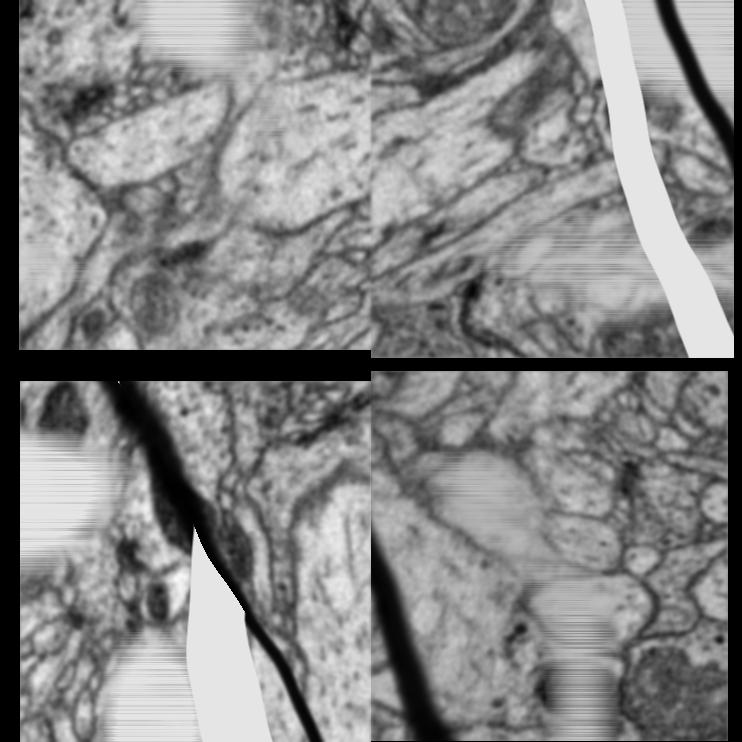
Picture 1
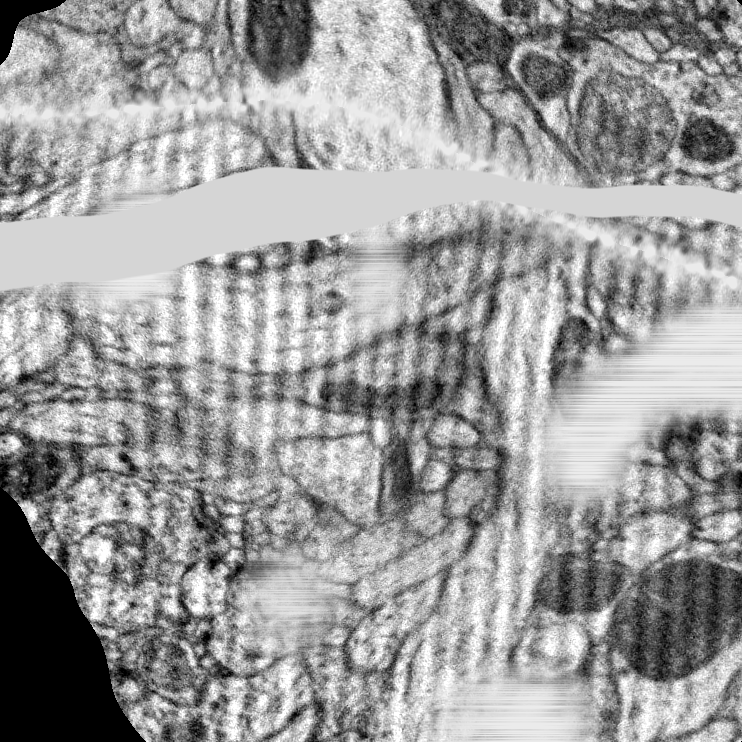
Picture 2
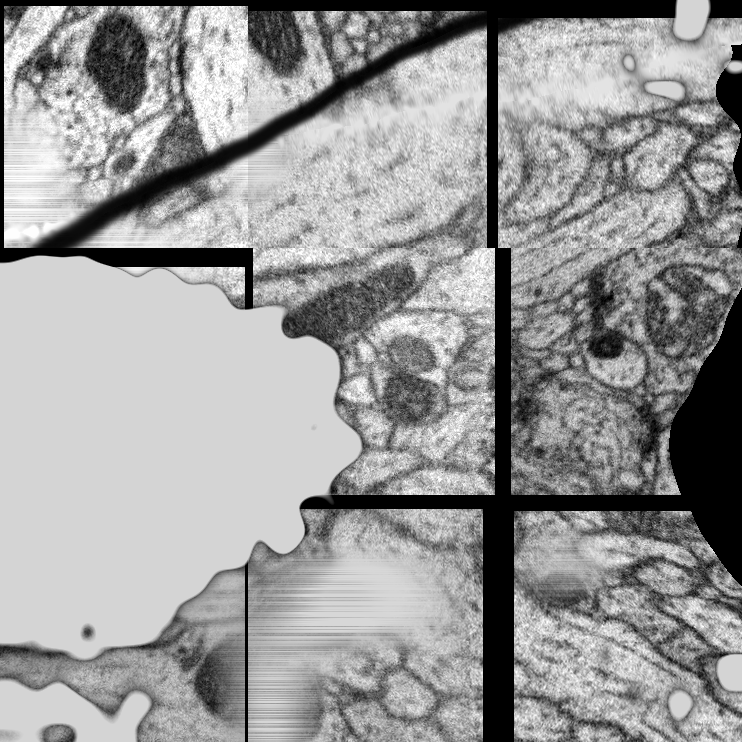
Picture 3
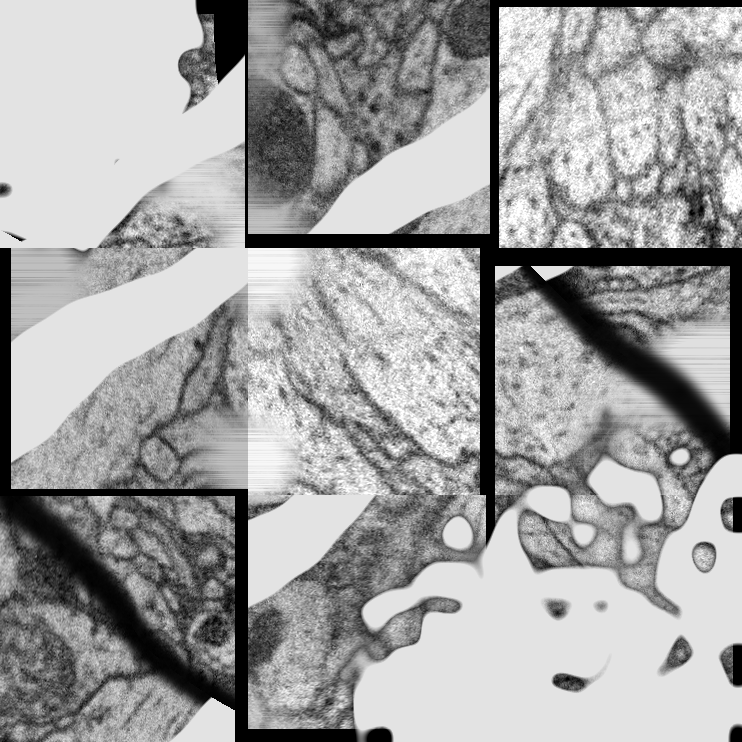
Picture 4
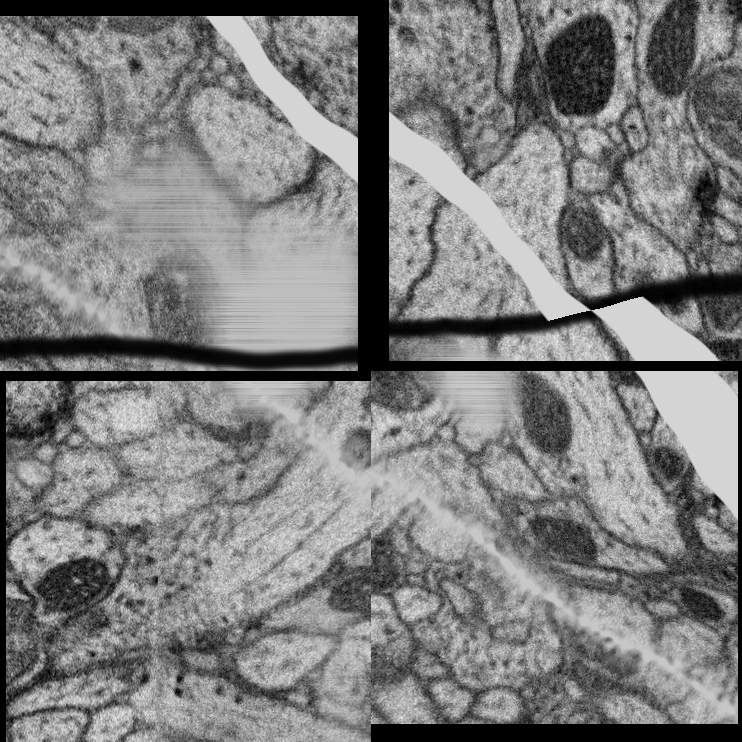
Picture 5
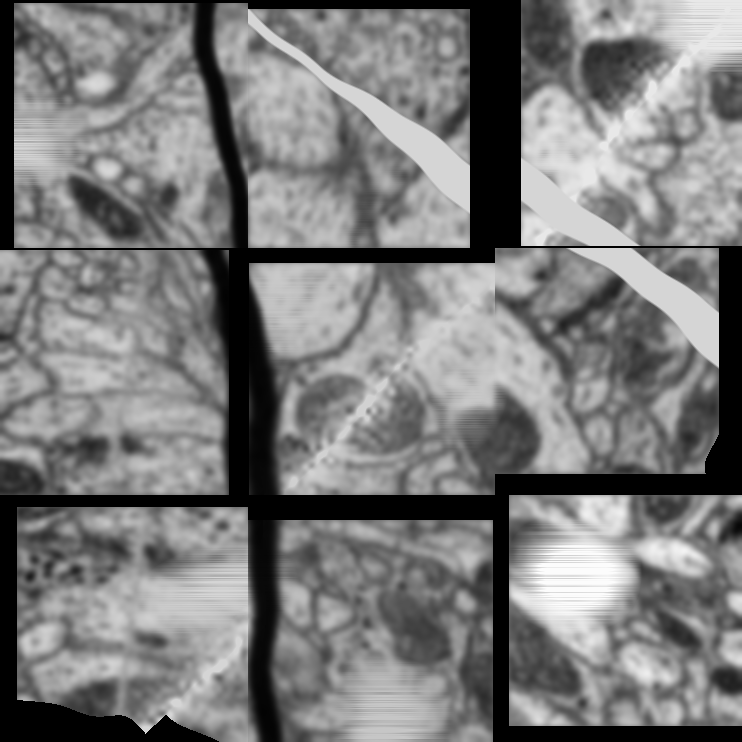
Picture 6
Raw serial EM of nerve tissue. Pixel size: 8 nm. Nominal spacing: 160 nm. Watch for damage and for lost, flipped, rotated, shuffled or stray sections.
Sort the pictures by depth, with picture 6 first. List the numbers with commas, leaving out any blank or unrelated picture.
6, 5, 1, 4, 2, 3

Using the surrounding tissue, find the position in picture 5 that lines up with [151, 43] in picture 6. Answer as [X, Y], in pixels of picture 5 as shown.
[46, 135]

